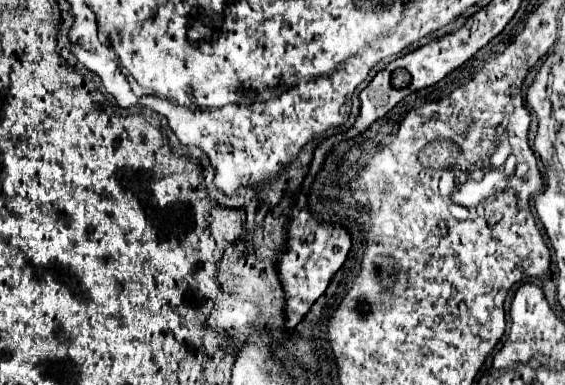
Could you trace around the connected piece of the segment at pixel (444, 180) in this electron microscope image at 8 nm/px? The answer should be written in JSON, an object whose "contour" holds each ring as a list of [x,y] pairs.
{"contour":[[[444,171],[439,181],[439,192],[442,196],[450,198],[454,191],[454,177],[451,171]]]}

